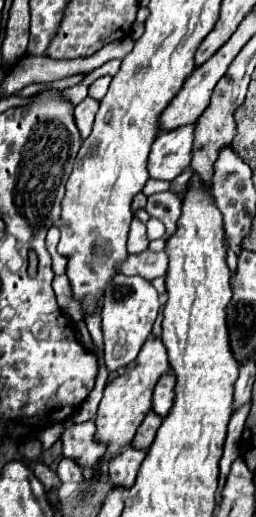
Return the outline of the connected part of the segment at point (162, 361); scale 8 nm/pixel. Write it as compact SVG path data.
M149 337L141 349L139 357L125 367L125 373L115 377L111 383L107 383L107 387L103 391L103 399L101 399L99 409L97 409L97 419L95 419L95 425L97 425L95 441L105 445L105 455L101 457L97 467L89 469L89 475L87 475L87 471L83 471L87 483L91 483L91 485L99 483L99 475L103 473L103 465L107 465L123 447L131 445L137 427L141 425L147 411L151 409L151 393L153 393L153 387L157 383L157 377L161 377L165 371L169 371L167 351L163 349L161 339Z

